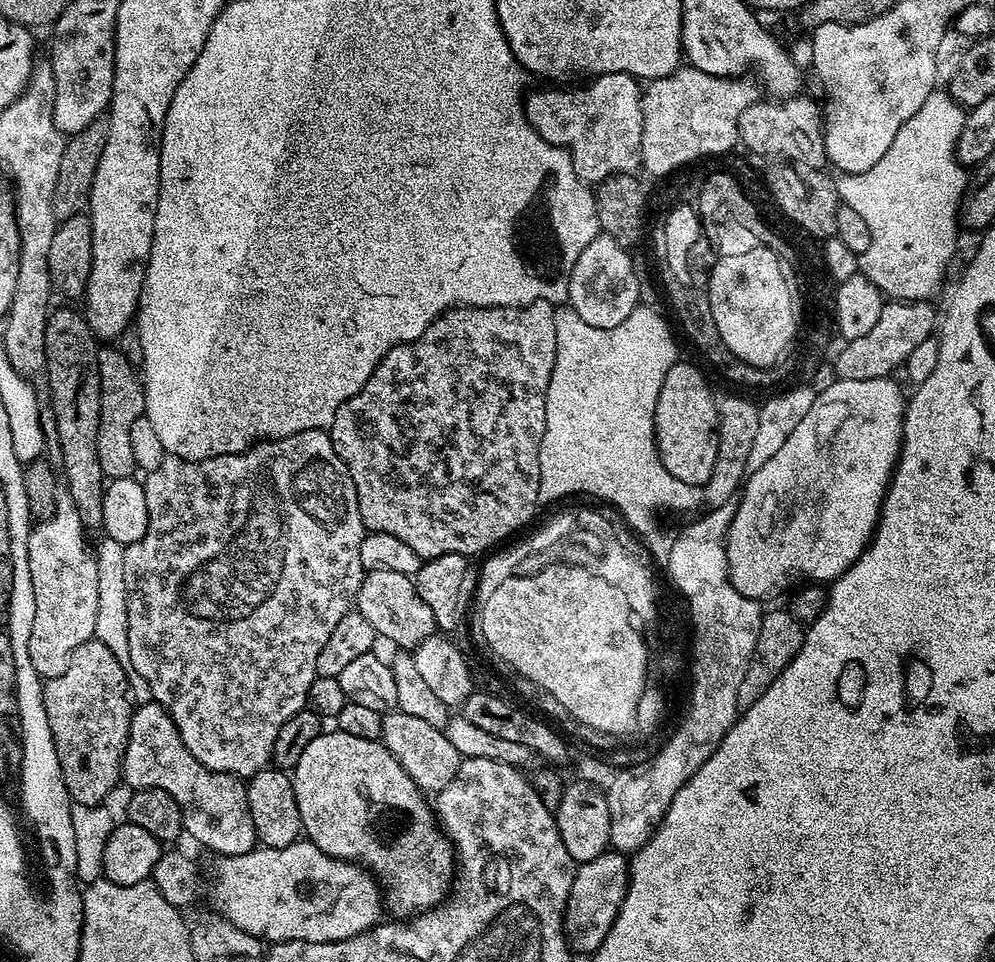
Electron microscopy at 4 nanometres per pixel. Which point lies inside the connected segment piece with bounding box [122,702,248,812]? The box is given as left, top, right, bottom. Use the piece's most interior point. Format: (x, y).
(156, 757)

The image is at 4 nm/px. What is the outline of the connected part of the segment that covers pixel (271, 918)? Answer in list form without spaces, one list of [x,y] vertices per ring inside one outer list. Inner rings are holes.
[[[297,842],[295,844],[291,844],[290,846],[286,846],[285,848],[265,848],[263,846],[257,846],[250,853],[238,854],[237,856],[220,856],[219,859],[217,859],[216,861],[218,861],[216,864],[216,892],[218,895],[220,895],[221,912],[219,912],[219,915],[223,917],[223,919],[227,921],[227,923],[234,925],[238,930],[242,930],[246,934],[250,934],[251,936],[256,937],[256,939],[261,942],[279,942],[282,940],[305,940],[306,942],[334,942],[335,940],[349,940],[351,936],[358,936],[367,933],[369,929],[371,929],[368,927],[370,927],[371,924],[374,923],[375,920],[378,919],[380,916],[380,896],[382,900],[382,892],[379,892],[379,890],[376,889],[370,881],[368,881],[368,878],[370,878],[369,873],[365,871],[363,867],[357,866],[355,863],[345,862],[334,856],[327,856],[321,848],[319,848],[318,846],[314,846],[310,842]]]

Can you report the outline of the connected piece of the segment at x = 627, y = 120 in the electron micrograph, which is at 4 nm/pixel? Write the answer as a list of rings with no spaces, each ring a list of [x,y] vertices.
[[[605,72],[603,76],[595,77],[589,88],[581,92],[568,92],[564,96],[564,104],[555,100],[556,96],[548,92],[540,104],[540,137],[556,144],[559,148],[566,148],[572,155],[578,178],[589,186],[599,186],[612,176],[624,173],[635,173],[641,167],[640,147],[643,136],[643,102],[642,88],[637,77],[625,72]]]

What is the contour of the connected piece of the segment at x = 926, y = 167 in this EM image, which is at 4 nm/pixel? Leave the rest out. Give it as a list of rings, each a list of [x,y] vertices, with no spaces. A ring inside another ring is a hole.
[[[940,91],[931,92],[918,114],[898,130],[894,142],[890,142],[890,150],[886,150],[870,170],[844,174],[835,181],[847,211],[861,217],[870,232],[870,246],[860,256],[859,271],[874,282],[885,297],[893,300],[931,301],[956,252],[956,220],[958,224],[966,196],[965,169],[956,158],[956,143],[964,129],[966,112],[947,91]]]

